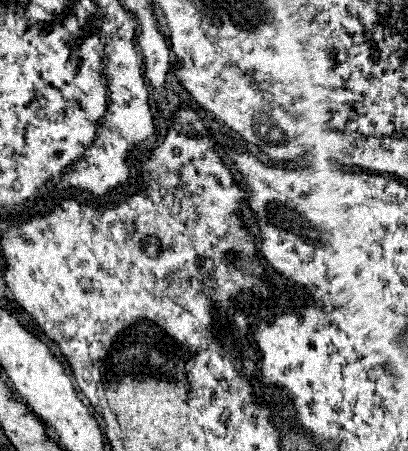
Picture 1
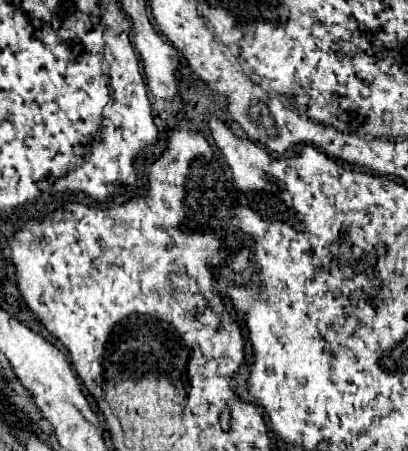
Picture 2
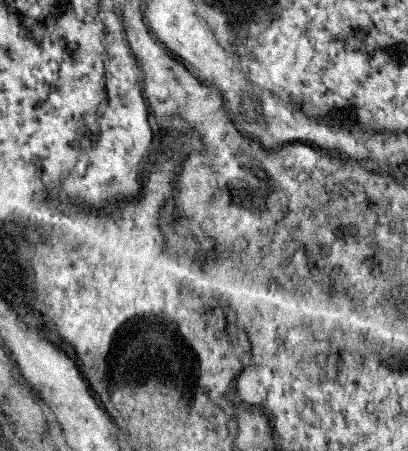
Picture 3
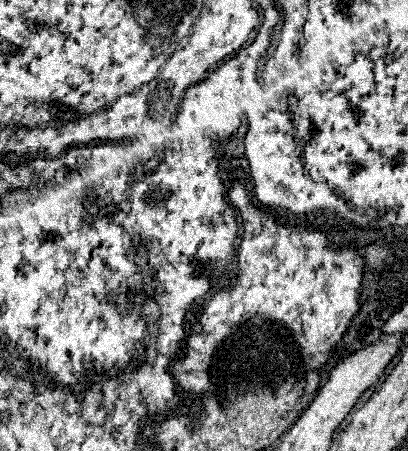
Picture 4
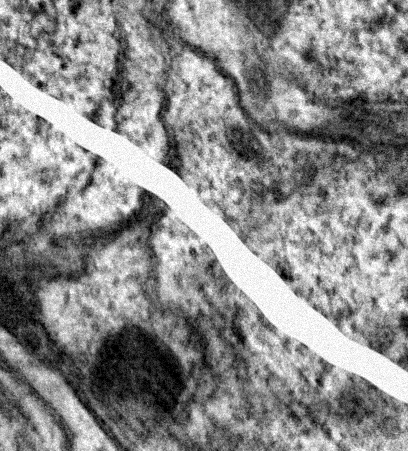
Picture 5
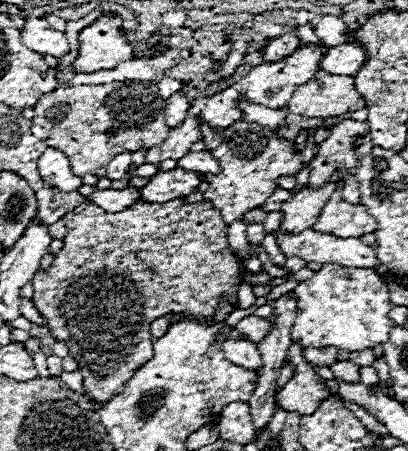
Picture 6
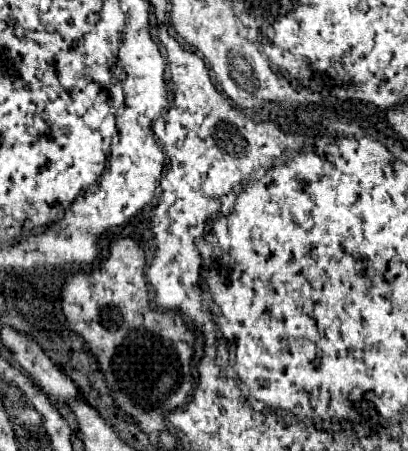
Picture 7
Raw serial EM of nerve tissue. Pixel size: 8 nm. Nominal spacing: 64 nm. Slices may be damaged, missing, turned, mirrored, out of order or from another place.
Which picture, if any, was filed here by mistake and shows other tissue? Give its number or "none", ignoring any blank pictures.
6

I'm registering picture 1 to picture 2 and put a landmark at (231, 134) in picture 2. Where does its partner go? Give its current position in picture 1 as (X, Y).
(233, 138)

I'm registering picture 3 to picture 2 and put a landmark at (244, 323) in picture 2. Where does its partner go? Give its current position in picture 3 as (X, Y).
(250, 325)

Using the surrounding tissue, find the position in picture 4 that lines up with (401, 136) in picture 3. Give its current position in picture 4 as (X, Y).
(5, 135)

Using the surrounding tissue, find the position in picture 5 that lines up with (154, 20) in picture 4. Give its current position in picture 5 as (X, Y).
(268, 9)

